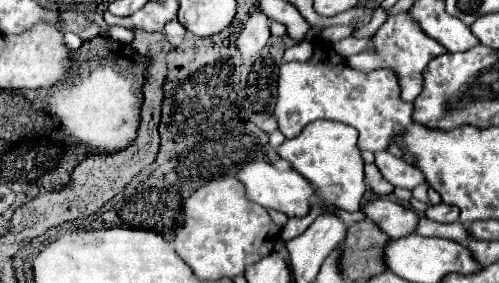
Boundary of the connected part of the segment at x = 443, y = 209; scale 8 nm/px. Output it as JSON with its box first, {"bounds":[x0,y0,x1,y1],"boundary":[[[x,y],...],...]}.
{"bounds":[426,202,458,224],"boundary":[[[442,202],[438,206],[430,206],[426,210],[426,218],[440,222],[440,224],[450,224],[450,222],[458,220],[458,210],[456,210],[456,206],[448,206],[448,204]]]}

